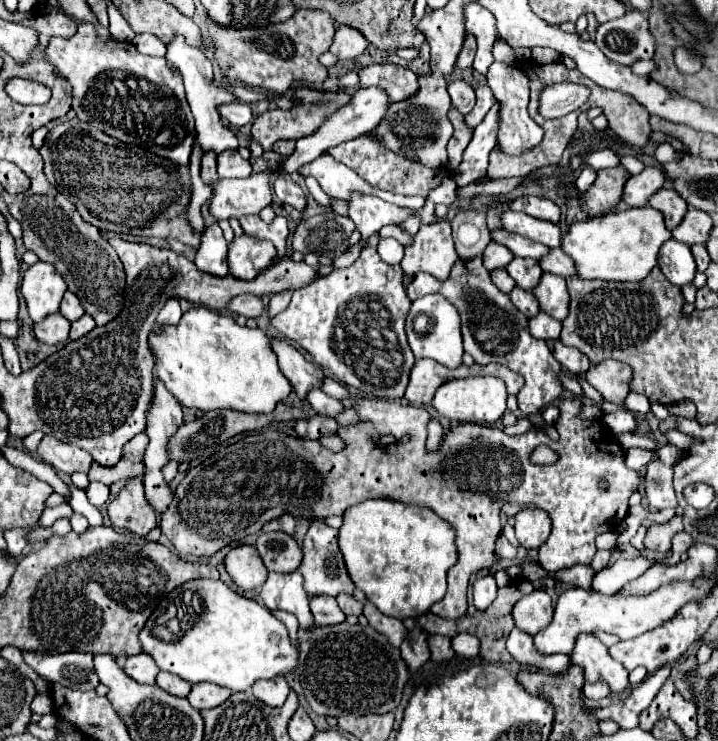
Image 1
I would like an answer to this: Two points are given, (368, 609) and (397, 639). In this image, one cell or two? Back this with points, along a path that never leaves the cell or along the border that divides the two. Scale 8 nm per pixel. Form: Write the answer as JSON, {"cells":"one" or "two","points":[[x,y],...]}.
{"cells":"one","points":[[381,628]]}

